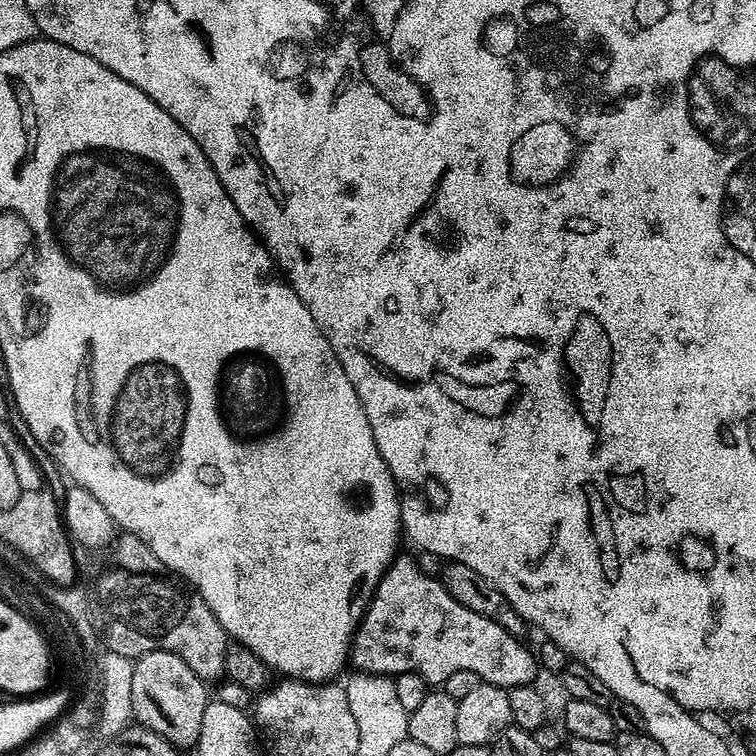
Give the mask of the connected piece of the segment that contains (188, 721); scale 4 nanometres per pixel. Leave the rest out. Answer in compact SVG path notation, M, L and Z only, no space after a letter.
M146 652L133 663L133 681L130 687L132 695L133 708L132 714L135 723L140 724L143 728L154 730L154 734L162 734L162 738L166 738L176 748L187 750L187 748L195 749L200 742L200 731L202 730L202 714L206 714L206 706L210 699L210 692L207 692L205 681L198 678L198 674L194 674L194 670L190 670L190 666L186 666L186 662L182 662L182 658L178 658L178 654L170 654L169 652Z

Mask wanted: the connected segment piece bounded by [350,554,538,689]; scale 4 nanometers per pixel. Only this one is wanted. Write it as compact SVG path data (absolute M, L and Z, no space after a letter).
M404 554L397 555L384 572L378 586L372 592L372 599L364 609L364 616L352 633L350 664L356 672L369 672L372 676L397 677L407 672L418 674L429 685L440 686L454 670L474 670L485 684L510 689L514 686L531 684L537 678L538 656L524 645L519 636L510 634L490 618L466 610L447 590L443 579L424 572L415 559Z

